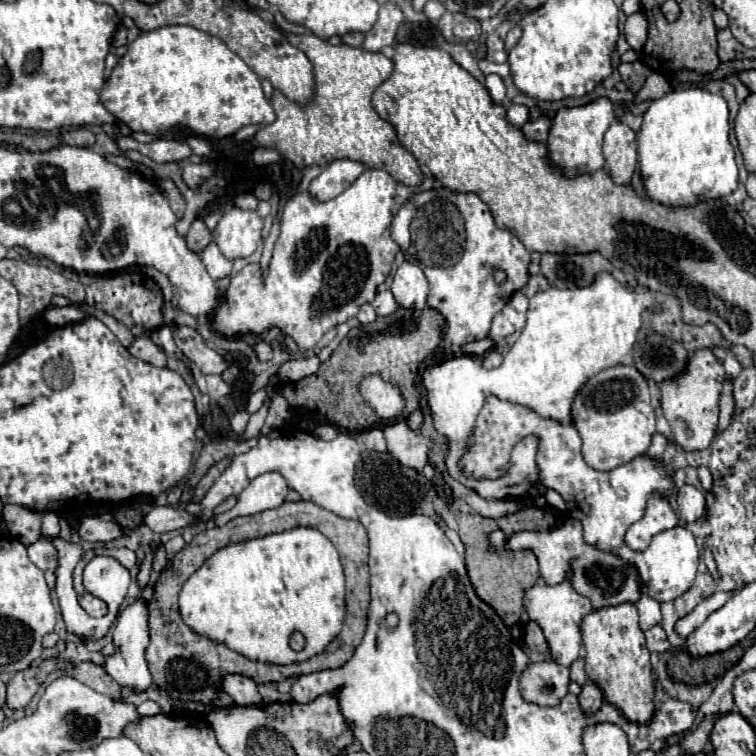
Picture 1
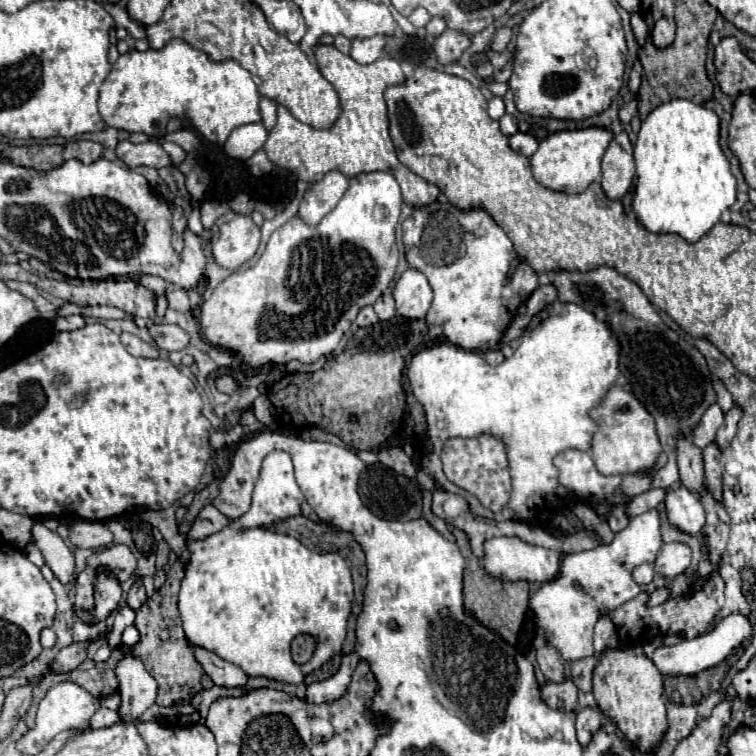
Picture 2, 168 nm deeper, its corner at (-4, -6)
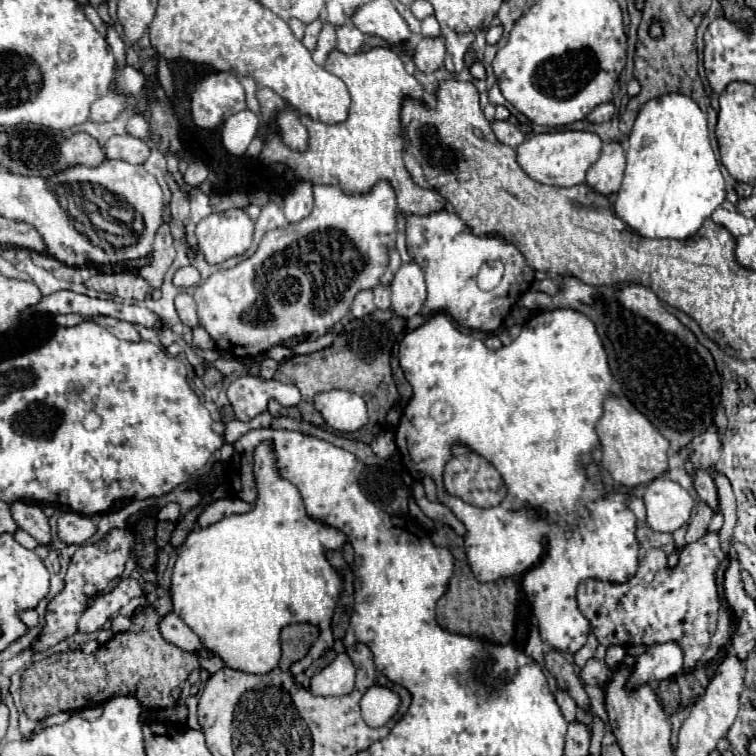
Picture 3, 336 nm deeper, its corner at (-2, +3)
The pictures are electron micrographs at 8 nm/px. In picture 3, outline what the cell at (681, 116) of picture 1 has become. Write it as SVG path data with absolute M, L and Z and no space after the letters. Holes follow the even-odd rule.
M679 93L651 99L629 133L627 169L617 193L615 213L647 239L689 239L725 201L725 183L709 143L707 113Z

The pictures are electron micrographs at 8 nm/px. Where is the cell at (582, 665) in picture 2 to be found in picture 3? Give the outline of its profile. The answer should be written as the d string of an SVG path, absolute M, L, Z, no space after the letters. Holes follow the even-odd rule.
M707 533L699 541L683 547L675 567L667 567L661 549L649 549L639 561L637 573L627 579L627 583L603 583L599 579L581 581L577 591L579 611L589 619L599 641L595 655L581 671L581 679L587 685L603 685L603 651L609 645L629 647L675 641L683 647L683 671L691 671L707 651L711 631L717 627L717 611L721 603L715 571L723 557L717 533Z

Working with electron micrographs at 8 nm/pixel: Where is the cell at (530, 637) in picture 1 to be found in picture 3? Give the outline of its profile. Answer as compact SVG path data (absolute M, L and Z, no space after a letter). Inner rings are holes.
M551 651L545 655L545 667L557 679L557 685L563 691L567 691L581 709L585 709L585 711L591 709L591 703L589 703L589 697L581 685L581 679L575 675L573 665L567 663L559 651Z

